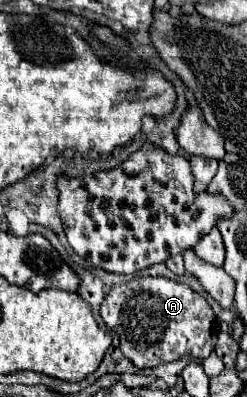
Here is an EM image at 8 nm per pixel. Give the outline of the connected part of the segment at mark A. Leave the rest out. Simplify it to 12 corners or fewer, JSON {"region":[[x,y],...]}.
{"region":[[167,277],[115,285],[101,305],[139,369],[205,359],[205,297]]}

